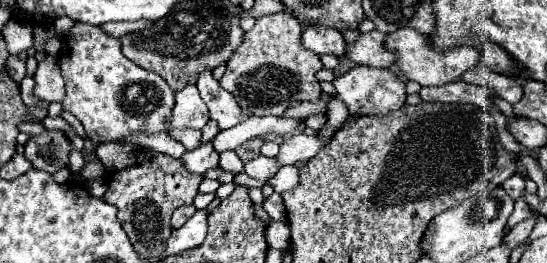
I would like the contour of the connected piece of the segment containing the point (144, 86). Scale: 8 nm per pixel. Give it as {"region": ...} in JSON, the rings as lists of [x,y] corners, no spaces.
{"region":[[[76,22],[72,30],[68,32],[68,36],[62,38],[62,48],[58,52],[58,64],[66,80],[66,98],[62,106],[66,112],[74,114],[82,122],[88,138],[94,144],[120,142],[126,136],[138,134],[138,132],[146,132],[146,134],[168,132],[170,128],[168,122],[170,122],[172,108],[174,108],[174,92],[170,90],[170,86],[166,84],[162,76],[158,76],[156,72],[144,70],[136,66],[132,60],[128,60],[122,54],[120,38],[106,34],[100,26]]]}

